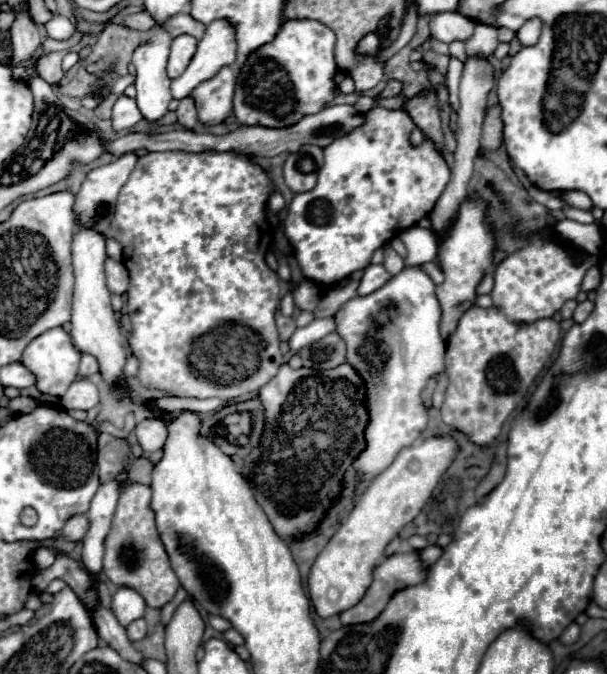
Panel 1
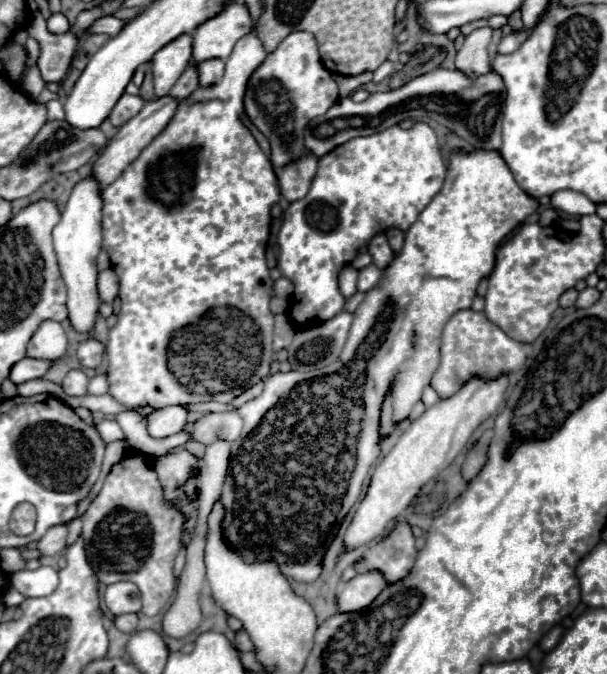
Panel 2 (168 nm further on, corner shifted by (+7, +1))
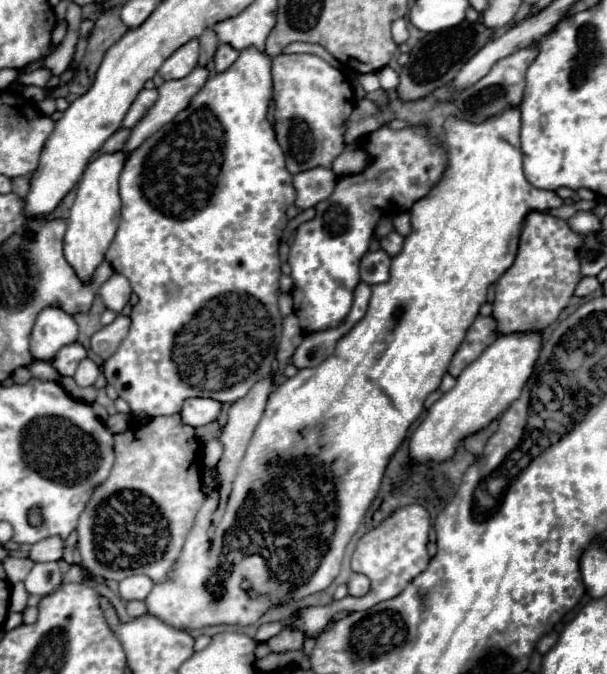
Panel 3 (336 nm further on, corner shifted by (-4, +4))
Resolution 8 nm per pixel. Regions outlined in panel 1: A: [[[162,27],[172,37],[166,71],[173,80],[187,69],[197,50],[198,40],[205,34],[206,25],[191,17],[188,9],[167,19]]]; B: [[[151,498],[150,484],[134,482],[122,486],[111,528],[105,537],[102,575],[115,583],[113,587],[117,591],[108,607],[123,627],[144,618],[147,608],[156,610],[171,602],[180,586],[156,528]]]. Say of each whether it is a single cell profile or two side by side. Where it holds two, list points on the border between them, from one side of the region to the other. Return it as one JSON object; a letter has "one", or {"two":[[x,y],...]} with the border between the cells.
{"A":{"two":[[172,38],[179,34],[187,33],[197,40]]},"B":{"two":[[115,587],[118,585],[130,586],[143,598],[147,607]]}}

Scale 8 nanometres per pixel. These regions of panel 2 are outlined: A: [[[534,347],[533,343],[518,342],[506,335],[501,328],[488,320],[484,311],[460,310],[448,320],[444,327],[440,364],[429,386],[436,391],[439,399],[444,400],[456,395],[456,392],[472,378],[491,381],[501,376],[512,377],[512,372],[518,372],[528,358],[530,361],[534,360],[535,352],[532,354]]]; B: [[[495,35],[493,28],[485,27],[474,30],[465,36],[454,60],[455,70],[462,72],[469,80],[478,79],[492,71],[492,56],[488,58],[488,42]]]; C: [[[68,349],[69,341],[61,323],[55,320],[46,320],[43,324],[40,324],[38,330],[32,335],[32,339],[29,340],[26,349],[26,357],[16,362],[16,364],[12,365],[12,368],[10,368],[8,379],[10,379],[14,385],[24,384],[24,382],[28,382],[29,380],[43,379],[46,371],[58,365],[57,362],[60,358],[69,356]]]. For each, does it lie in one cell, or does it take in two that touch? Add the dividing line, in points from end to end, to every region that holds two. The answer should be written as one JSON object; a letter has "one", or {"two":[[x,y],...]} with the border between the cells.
{"A":"one","B":"one","C":{"two":[[26,357],[45,359],[54,365]]}}

